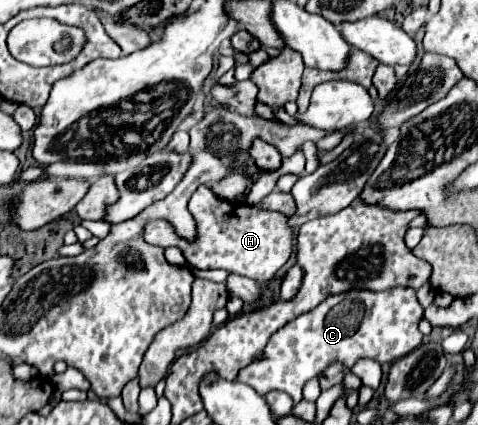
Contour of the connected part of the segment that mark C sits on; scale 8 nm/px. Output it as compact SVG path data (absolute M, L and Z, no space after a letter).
M394 286L382 292L346 290L346 294L332 294L310 312L300 314L274 332L264 348L264 358L248 364L238 374L238 380L254 386L254 390L262 396L270 390L282 390L294 400L294 404L298 404L302 400L304 384L310 378L320 376L334 360L346 364L348 368L358 358L372 358L384 364L418 348L422 342L422 334L418 330L422 314L424 308L416 298L416 290L404 286Z

